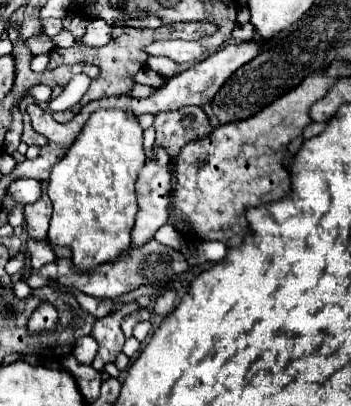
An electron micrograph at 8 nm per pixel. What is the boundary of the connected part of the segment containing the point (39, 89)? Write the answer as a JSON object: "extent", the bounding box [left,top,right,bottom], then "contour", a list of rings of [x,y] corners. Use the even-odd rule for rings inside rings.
{"extent":[24,84,51,102],"contour":[[[38,84],[28,89],[24,93],[24,96],[31,96],[35,99],[36,102],[48,102],[51,99],[51,94],[51,87],[43,84]],[[26,93],[28,93],[28,95],[26,95]]]}

